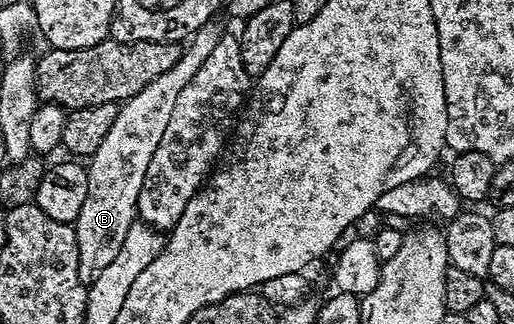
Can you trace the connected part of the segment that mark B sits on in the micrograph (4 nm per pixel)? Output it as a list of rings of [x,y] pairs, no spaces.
[[[213,21],[199,27],[190,36],[190,42],[187,44],[189,47],[185,46],[181,50],[178,61],[171,69],[166,69],[162,77],[154,77],[154,81],[150,81],[146,89],[134,93],[134,97],[125,99],[119,104],[120,112],[118,117],[114,117],[114,126],[110,129],[110,133],[106,133],[102,145],[98,145],[96,152],[91,155],[90,162],[87,164],[86,201],[82,204],[82,213],[78,213],[74,224],[78,241],[78,277],[85,285],[91,285],[98,277],[98,273],[102,273],[102,269],[106,269],[106,265],[110,265],[110,261],[118,257],[122,249],[122,241],[126,241],[126,233],[130,233],[130,225],[137,222],[138,193],[142,189],[142,181],[146,181],[146,169],[150,169],[150,157],[154,157],[154,149],[158,149],[158,141],[162,141],[162,133],[166,133],[166,125],[170,125],[170,117],[174,114],[178,93],[182,93],[182,89],[190,85],[194,73],[202,69],[202,61],[206,61],[206,57],[214,53],[214,45],[218,45],[222,34],[222,28],[218,23]]]

